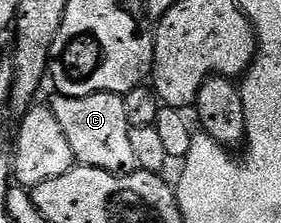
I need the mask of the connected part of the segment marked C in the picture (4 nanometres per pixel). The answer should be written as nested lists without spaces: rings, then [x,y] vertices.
[[[98,92],[88,96],[52,95],[49,107],[61,122],[69,150],[73,150],[76,161],[84,168],[105,170],[109,174],[124,176],[139,168],[137,157],[133,155],[133,142],[129,142],[131,123],[125,114],[125,102],[118,92]]]

